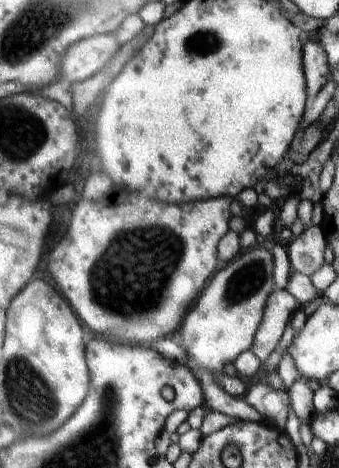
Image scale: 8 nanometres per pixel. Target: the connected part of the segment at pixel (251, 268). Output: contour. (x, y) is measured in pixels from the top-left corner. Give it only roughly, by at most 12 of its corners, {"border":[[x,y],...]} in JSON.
{"border":[[243,249],[216,272],[175,341],[207,413],[263,421],[218,384],[253,346],[272,256]]}

